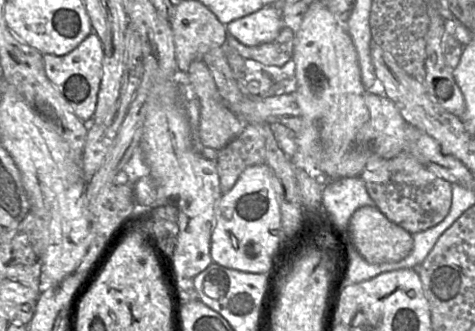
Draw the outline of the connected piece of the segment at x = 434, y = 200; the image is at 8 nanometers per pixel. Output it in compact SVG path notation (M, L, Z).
M410 154L369 161L360 177L374 205L390 221L411 234L437 225L450 211L452 184L426 169Z

